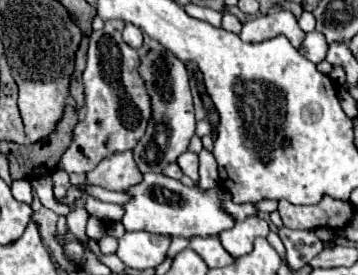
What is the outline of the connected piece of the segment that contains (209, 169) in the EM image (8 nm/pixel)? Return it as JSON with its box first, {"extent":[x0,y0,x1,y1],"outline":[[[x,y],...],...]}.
{"extent":[198,149,218,189],"outline":[[[202,149],[198,153],[200,157],[200,181],[198,187],[206,189],[206,187],[216,187],[216,179],[218,179],[218,171],[216,171],[216,159],[208,149]]]}

